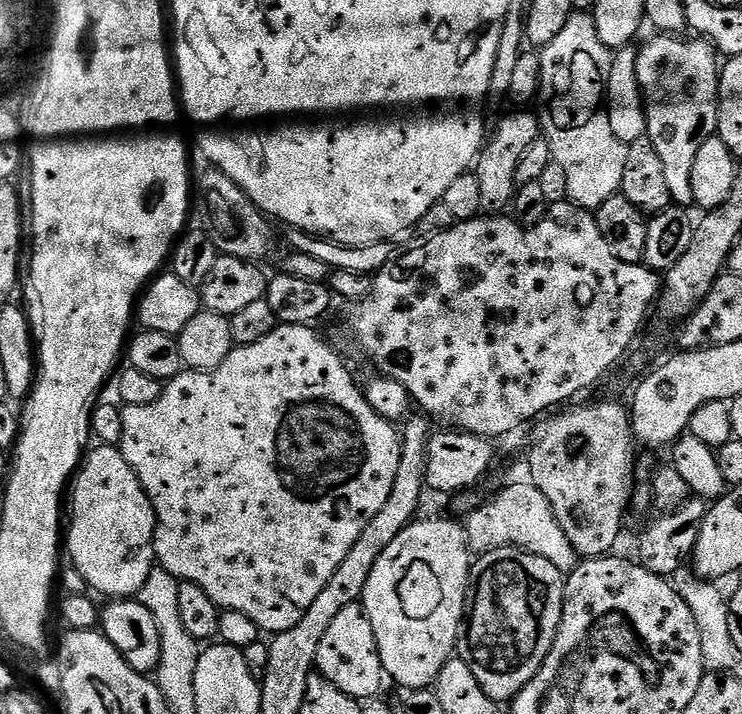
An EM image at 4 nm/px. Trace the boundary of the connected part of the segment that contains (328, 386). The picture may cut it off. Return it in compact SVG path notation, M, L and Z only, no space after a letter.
M277 323L276 329L270 334L266 334L266 338L262 338L262 342L233 347L226 362L222 362L222 366L218 366L213 372L181 370L173 380L167 381L163 385L161 396L156 401L150 402L149 405L127 405L122 411L122 438L118 447L126 458L126 462L138 474L138 482L142 482L142 486L148 491L148 497L156 515L155 563L159 567L165 568L170 574L174 574L176 579L181 582L194 582L198 586L202 586L204 593L223 611L244 614L264 634L285 632L290 630L290 626L298 626L298 622L302 622L302 614L306 614L306 610L310 610L310 605L314 603L314 598L318 598L318 594L322 594L322 586L326 586L326 582L330 582L330 578L334 575L334 570L338 570L342 558L346 558L346 554L350 554L350 546L354 546L354 542L358 542L358 534L362 534L362 530L366 530L366 522L370 522L370 518L374 518L374 514L378 514L378 510L382 510L386 498L390 498L390 490L394 487L394 474L398 474L400 432L397 425L391 424L378 414L374 414L374 410L370 410L370 402L366 402L361 385L352 381L352 376L348 373L343 358L315 332L316 330L312 326L290 326L289 324Z

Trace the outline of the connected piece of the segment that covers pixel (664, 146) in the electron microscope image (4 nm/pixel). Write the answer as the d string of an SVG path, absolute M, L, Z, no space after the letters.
M656 34L653 40L636 53L636 73L640 95L644 97L644 113L648 127L647 140L654 146L658 159L662 162L662 171L666 186L670 190L673 205L688 206L692 204L692 187L690 174L694 170L694 157L702 142L717 135L716 123L720 113L720 70L718 53L707 40L691 38L680 40L676 34Z

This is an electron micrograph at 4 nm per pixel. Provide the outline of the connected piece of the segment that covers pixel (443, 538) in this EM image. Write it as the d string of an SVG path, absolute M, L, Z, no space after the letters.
M417 518L405 526L402 534L382 550L382 558L374 562L362 607L378 646L385 673L392 676L404 690L424 690L435 685L438 674L447 660L453 659L456 639L464 613L464 599L468 589L470 549L463 527L452 520L423 520Z

